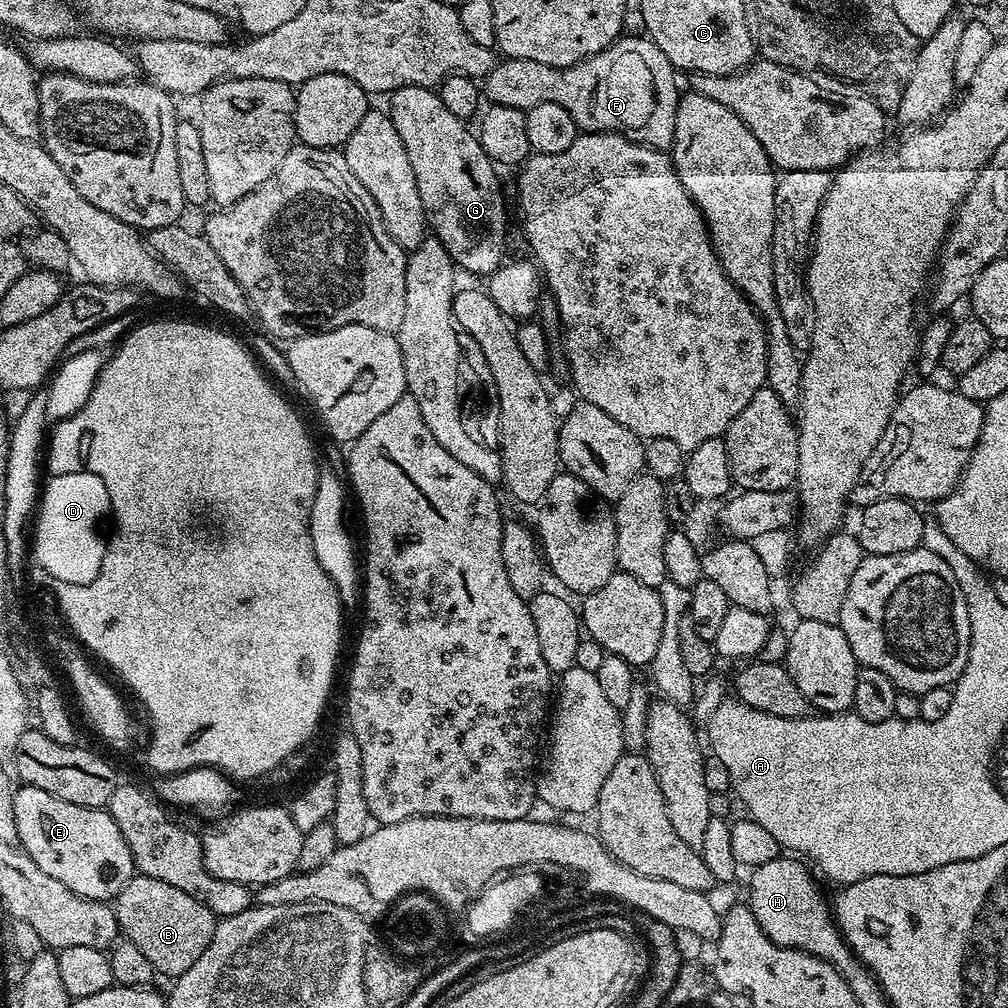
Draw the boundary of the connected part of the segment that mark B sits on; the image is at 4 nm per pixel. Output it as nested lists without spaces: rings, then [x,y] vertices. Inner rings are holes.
[[[133,874],[114,897],[114,909],[123,939],[138,946],[161,977],[175,978],[190,970],[190,966],[202,958],[202,950],[210,946],[210,938],[214,938],[218,923],[217,916],[202,906],[198,898],[190,898],[186,890],[178,890],[166,882],[158,882],[158,878],[139,874]]]

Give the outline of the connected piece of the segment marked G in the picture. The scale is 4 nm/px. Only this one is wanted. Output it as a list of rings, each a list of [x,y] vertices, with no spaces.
[[[402,86],[391,93],[390,100],[394,130],[398,130],[402,146],[406,146],[406,158],[410,158],[418,182],[418,194],[422,198],[424,218],[431,235],[446,246],[446,254],[450,254],[457,269],[464,271],[465,268],[481,278],[493,275],[504,260],[504,247],[508,244],[508,212],[504,209],[504,196],[496,177],[497,165],[484,153],[479,139],[468,133],[469,125],[446,110],[446,102],[442,102],[439,91],[422,86]]]

